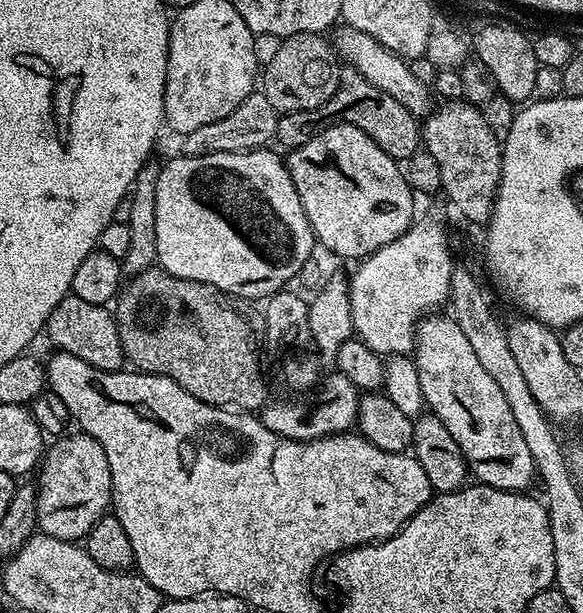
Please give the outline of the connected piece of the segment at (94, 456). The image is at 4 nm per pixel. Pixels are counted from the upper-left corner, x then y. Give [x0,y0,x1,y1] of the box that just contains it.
[36,433,112,543]

